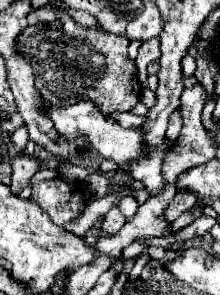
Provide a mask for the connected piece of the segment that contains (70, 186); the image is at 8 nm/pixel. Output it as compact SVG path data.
M60 177L32 185L30 201L48 211L56 225L66 225L82 215L86 209L86 197L80 183L68 183Z

